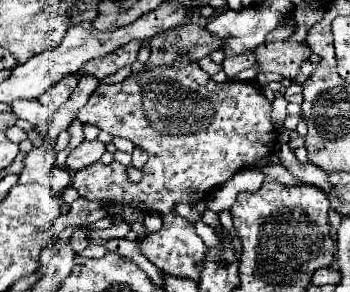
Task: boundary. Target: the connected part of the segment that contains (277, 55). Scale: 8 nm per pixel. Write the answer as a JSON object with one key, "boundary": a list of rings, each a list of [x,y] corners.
{"boundary":[[[292,40],[264,42],[254,48],[256,72],[278,72],[286,78],[296,78],[300,64],[310,58],[310,48]]]}

